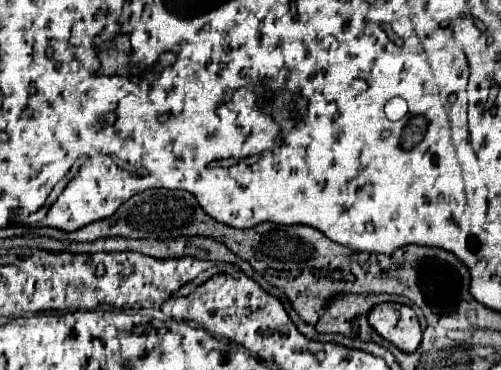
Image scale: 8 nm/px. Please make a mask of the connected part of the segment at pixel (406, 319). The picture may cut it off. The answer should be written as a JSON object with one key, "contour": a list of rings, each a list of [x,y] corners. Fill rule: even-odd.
{"contour":[[[380,303],[368,315],[380,337],[404,353],[414,353],[422,341],[422,329],[412,307],[400,303]]]}

